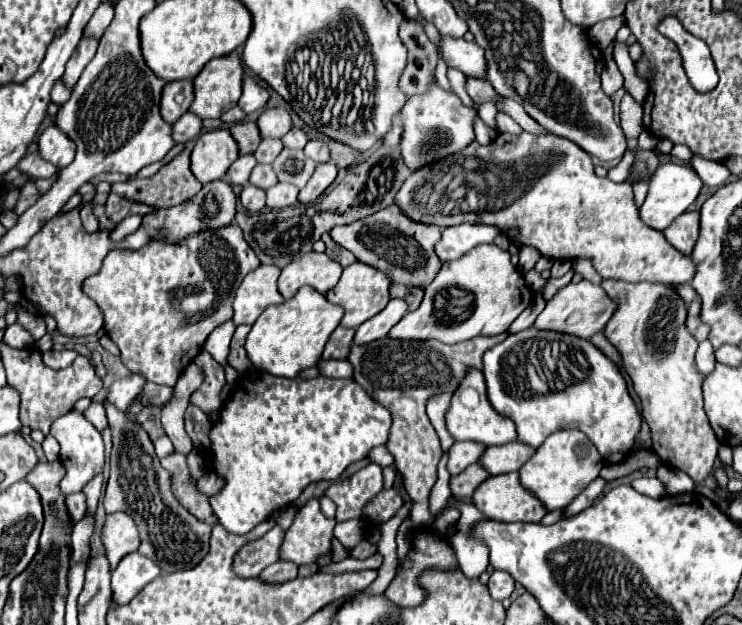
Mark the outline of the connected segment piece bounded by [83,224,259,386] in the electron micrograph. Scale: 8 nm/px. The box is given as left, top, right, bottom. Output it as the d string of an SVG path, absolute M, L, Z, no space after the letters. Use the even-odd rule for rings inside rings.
M231 224L225 230L199 232L195 238L189 238L179 246L153 242L137 252L113 250L113 254L105 258L103 268L95 276L87 278L83 290L87 290L89 298L99 302L99 308L105 314L105 332L119 346L125 366L131 372L147 374L149 382L175 386L187 364L193 362L193 358L201 352L207 336L219 324L233 318L231 304L235 292L243 278L257 266L259 258L245 242L243 232L237 224Z

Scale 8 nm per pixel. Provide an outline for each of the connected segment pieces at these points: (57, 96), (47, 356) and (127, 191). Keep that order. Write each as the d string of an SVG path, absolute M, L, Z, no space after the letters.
M59 80L59 82L53 86L53 90L51 90L51 100L53 100L57 106L65 104L65 102L69 100L69 96L71 96L71 92L63 86L63 82L61 82L61 80Z
M49 350L49 352L43 352L43 362L53 368L53 370L59 370L59 368L67 368L73 360L75 360L77 352L73 350Z
M187 150L179 152L169 164L161 166L159 172L155 176L151 176L151 178L131 180L131 182L115 182L113 184L115 194L121 194L121 196L131 198L135 202L143 202L143 204L147 204L151 208L171 208L171 206L183 204L189 198L193 198L201 188L203 188L203 184L193 176L193 172L189 168L189 152Z

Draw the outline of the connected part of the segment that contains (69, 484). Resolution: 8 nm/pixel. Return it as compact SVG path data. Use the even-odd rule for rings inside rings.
M71 410L63 416L59 416L53 426L51 426L51 436L59 442L61 446L61 462L67 468L65 478L61 480L61 492L65 496L83 490L83 486L97 474L103 472L105 466L105 454L103 454L103 438L99 430L77 410Z

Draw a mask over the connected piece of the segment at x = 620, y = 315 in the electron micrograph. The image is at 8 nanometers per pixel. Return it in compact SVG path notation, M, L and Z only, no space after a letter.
M603 280L601 286L619 302L619 310L603 334L623 358L623 368L641 402L641 416L651 428L655 454L663 464L687 472L693 482L703 482L713 474L719 440L703 412L703 376L695 368L697 340L685 328L687 304L665 284Z

